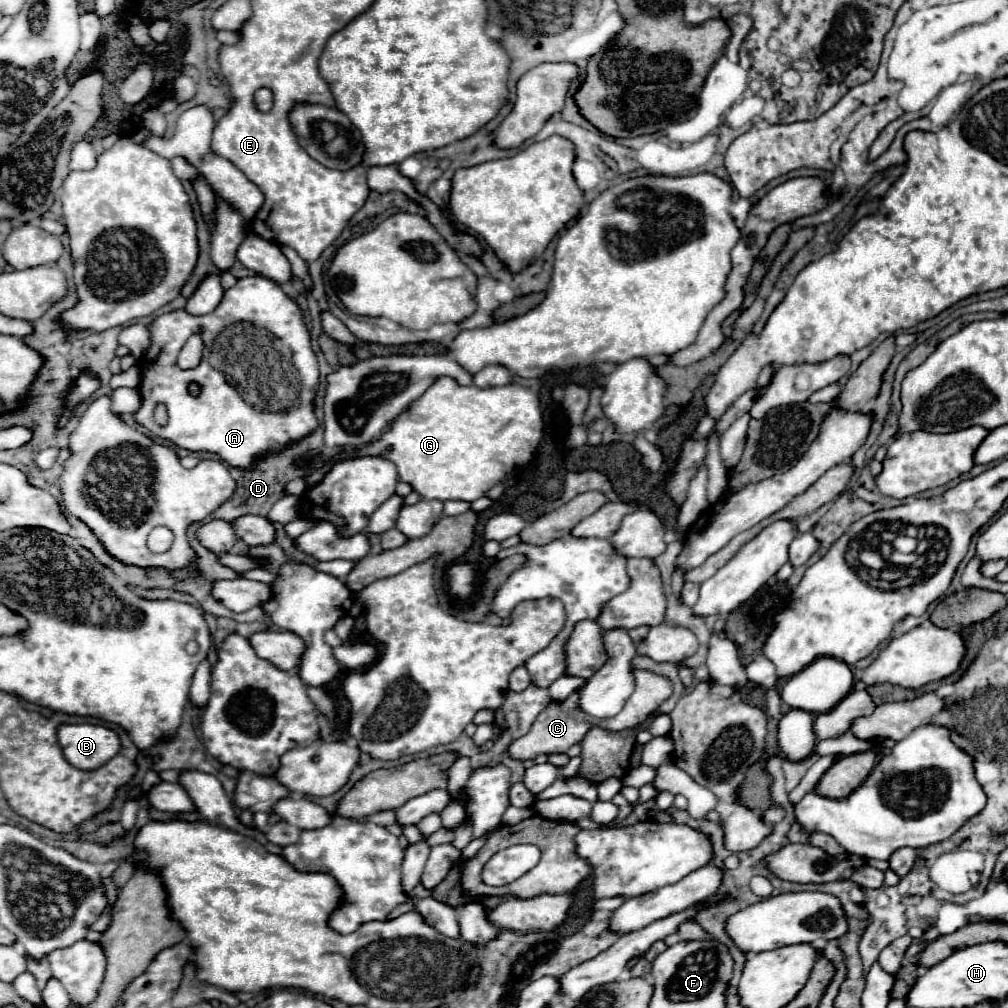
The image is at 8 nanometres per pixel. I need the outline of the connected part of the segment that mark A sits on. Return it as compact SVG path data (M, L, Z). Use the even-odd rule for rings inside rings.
M264 276L242 278L236 286L224 290L224 298L214 308L214 312L206 316L192 316L186 310L174 310L156 316L148 330L152 334L152 342L140 360L142 378L138 392L142 406L134 414L134 420L154 432L154 436L190 452L208 450L236 468L252 468L260 454L276 452L288 442L304 438L318 426L318 420L312 412L314 394L320 384L318 360L310 348L310 334L298 306L282 292L276 282ZM192 334L200 334L206 344L204 360L198 368L182 372L176 366L176 358ZM192 382L198 384L198 394L190 394L188 388ZM156 404L164 404L168 410L168 424L162 428L154 422Z

